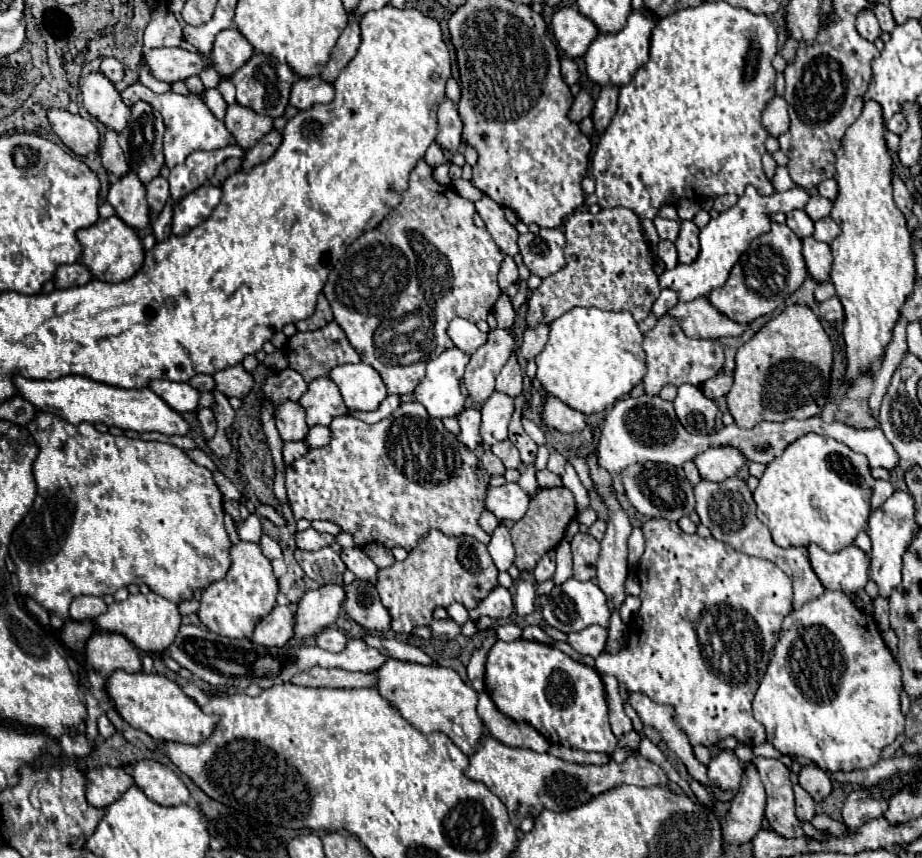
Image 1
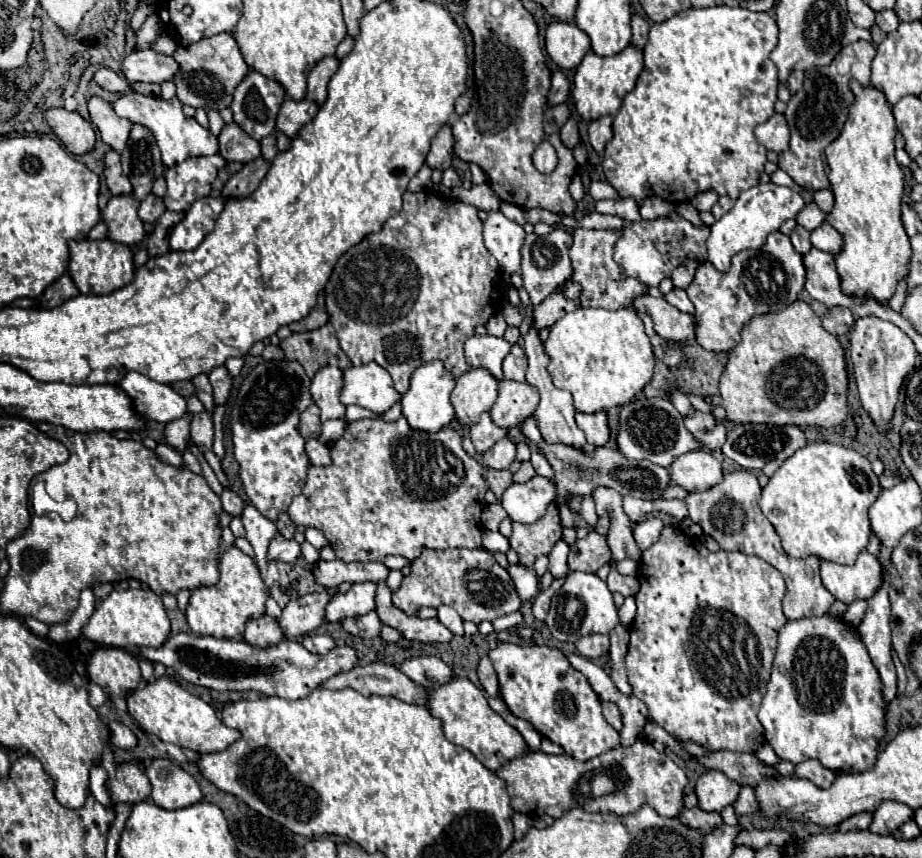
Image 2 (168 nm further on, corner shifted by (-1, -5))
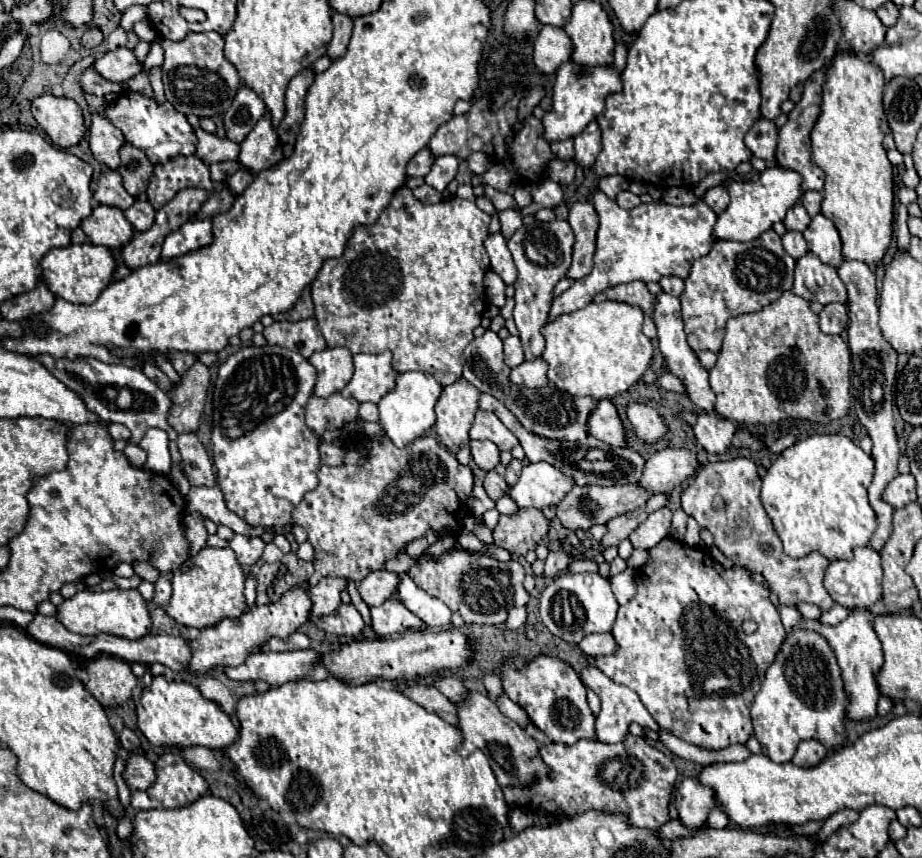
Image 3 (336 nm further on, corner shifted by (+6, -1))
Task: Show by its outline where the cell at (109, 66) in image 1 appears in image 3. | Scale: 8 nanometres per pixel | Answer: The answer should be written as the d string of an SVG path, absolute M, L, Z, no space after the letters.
M93 66L83 72L83 76L81 76L81 86L83 86L85 92L97 94L97 96L121 94L121 92L123 92L123 84L119 84L119 82L109 82L109 80L103 78L101 74L97 74Z

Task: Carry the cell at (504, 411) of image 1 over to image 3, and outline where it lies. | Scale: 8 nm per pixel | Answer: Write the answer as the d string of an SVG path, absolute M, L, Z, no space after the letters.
M541 358L533 360L533 362L523 362L521 366L515 366L511 370L509 380L521 388L547 386L547 364Z

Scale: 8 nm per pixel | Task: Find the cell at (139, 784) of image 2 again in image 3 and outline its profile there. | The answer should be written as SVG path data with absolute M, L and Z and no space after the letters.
M129 754L123 770L123 780L129 786L129 790L147 790L155 780L155 768L153 762L147 762L143 754Z

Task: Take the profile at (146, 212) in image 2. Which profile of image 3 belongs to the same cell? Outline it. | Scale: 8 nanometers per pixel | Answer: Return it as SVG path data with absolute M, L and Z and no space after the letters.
M135 200L135 204L129 210L125 210L125 216L135 226L137 232L143 232L153 224L155 210L147 200Z

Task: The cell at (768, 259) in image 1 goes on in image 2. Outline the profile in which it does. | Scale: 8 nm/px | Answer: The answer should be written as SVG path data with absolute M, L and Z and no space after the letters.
M782 232L770 234L766 244L758 250L738 252L732 258L728 272L720 272L708 260L702 262L696 270L694 282L686 290L688 298L696 306L696 312L694 312L694 316L696 316L696 342L704 350L710 350L710 352L728 352L732 346L736 346L736 342L740 342L740 330L750 318L754 318L758 314L780 312L780 310L788 308L798 298L800 290L804 288L804 280L806 280L806 270L804 270L804 264L802 264L802 256L794 250L790 238L784 236Z

